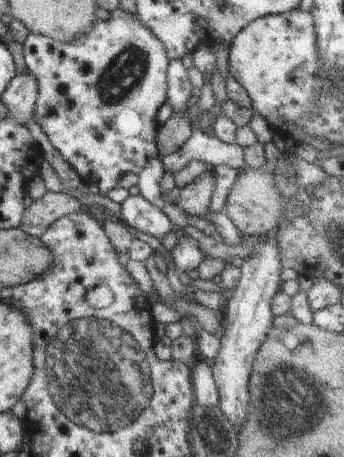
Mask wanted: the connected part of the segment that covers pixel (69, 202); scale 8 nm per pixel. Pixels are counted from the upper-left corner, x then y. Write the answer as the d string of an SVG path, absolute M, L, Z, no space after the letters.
M48 192L42 199L34 201L28 209L25 209L22 230L38 237L58 219L83 209L86 208L71 195Z

